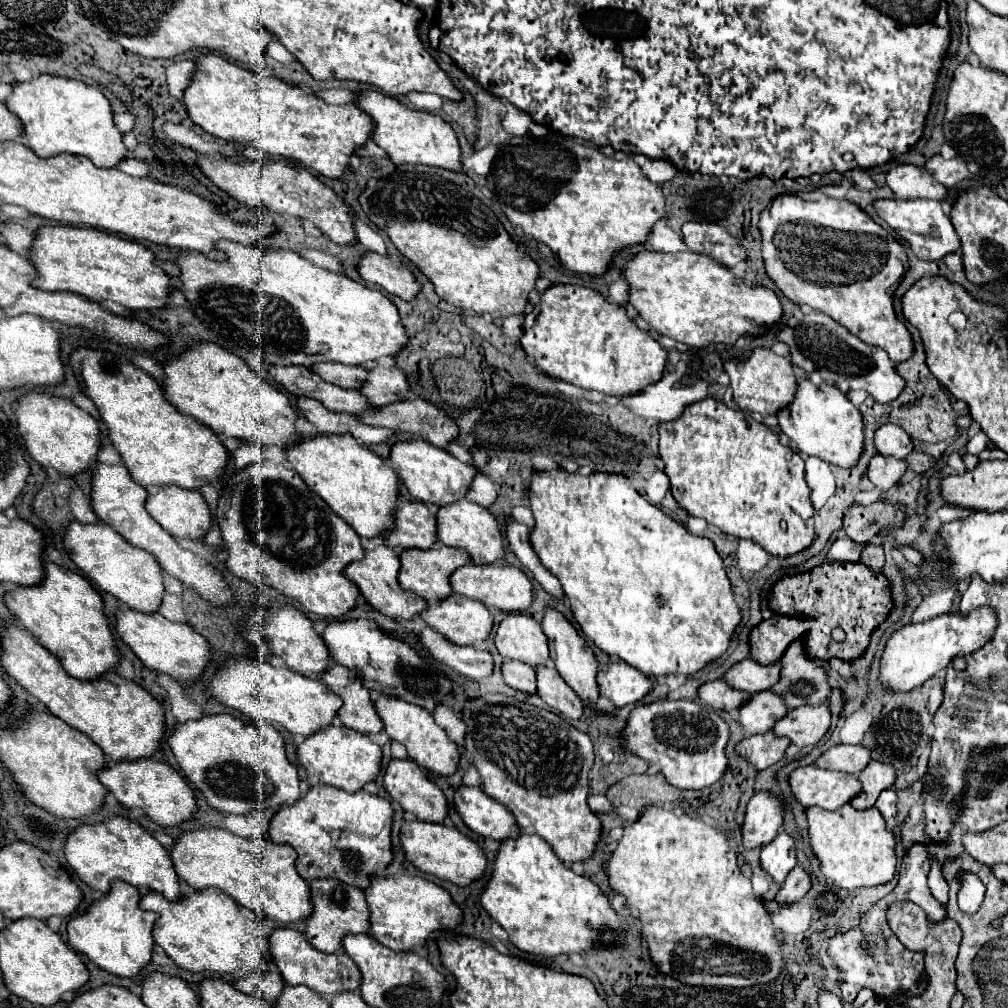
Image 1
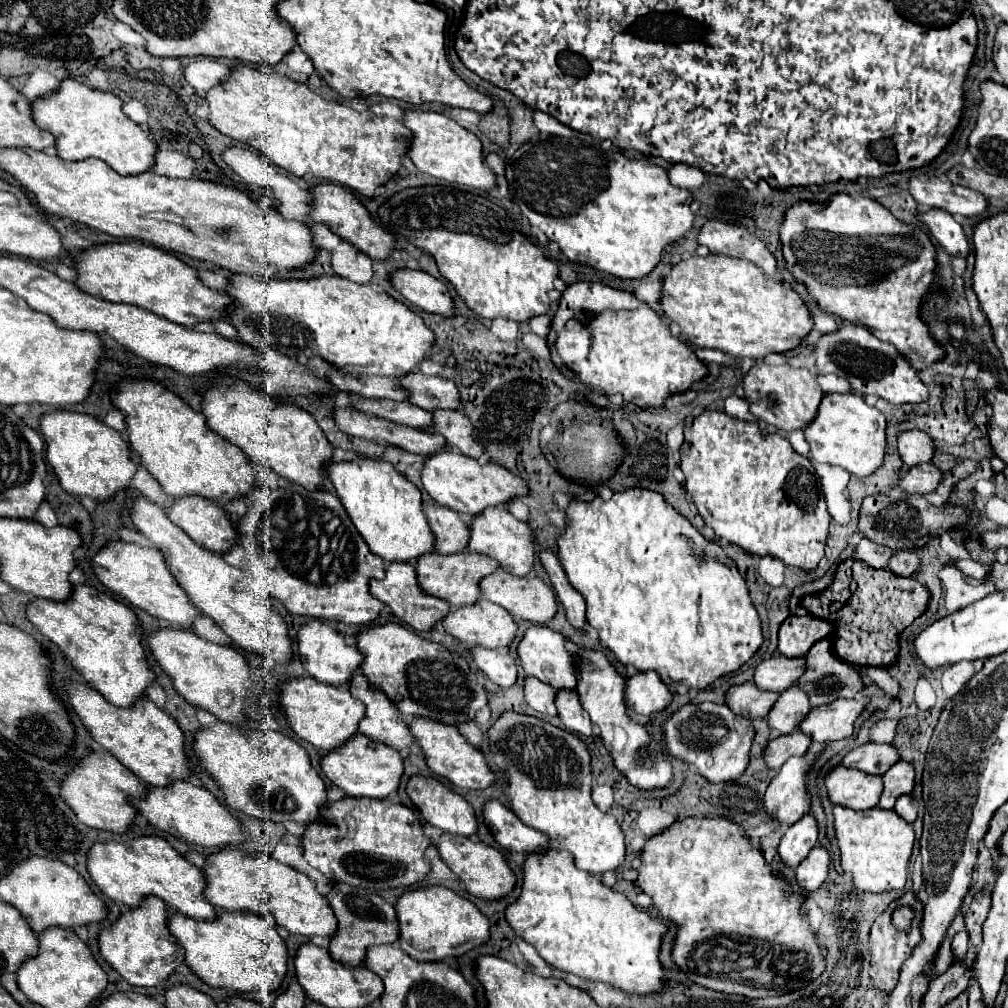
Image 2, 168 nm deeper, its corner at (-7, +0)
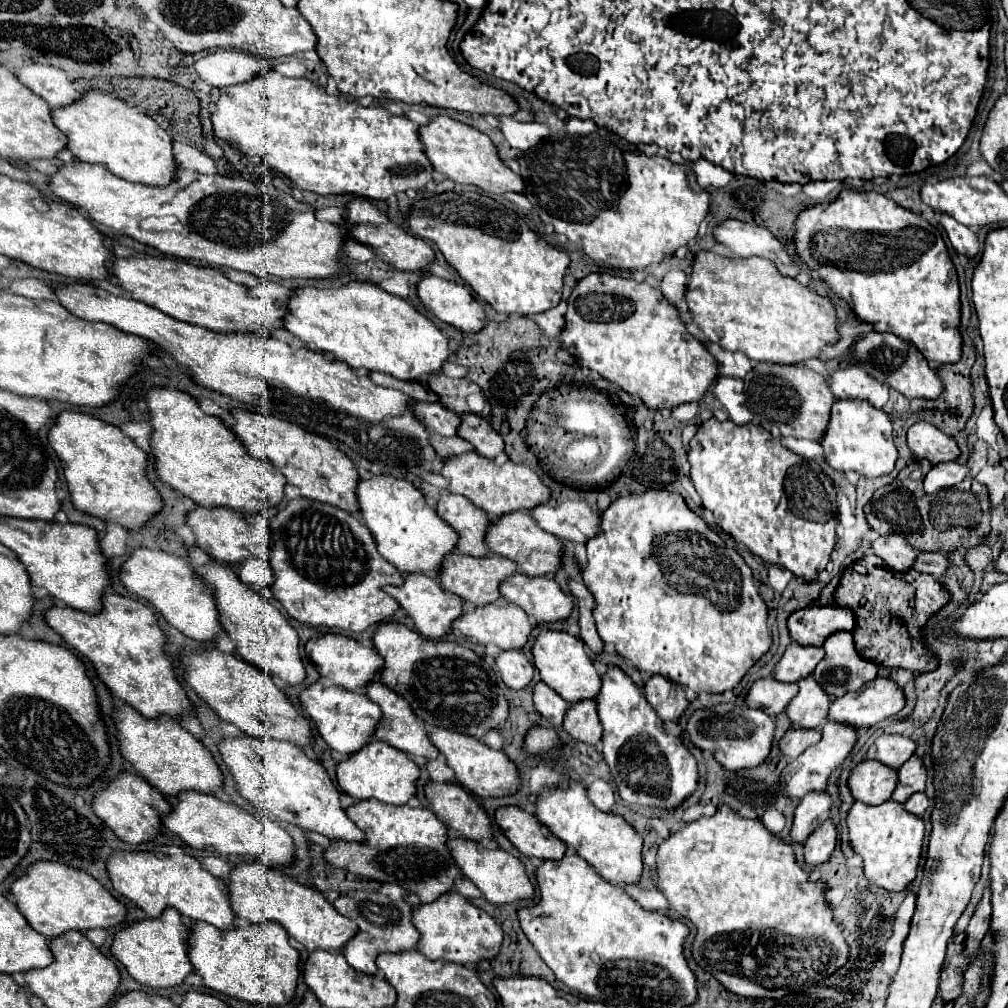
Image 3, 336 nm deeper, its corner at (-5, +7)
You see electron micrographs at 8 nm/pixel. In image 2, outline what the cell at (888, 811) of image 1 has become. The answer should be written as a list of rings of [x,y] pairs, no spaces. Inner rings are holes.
[[[898,796],[894,810],[898,812],[898,816],[902,816],[902,820],[906,820],[908,824],[912,824],[918,816],[918,804],[912,796]]]

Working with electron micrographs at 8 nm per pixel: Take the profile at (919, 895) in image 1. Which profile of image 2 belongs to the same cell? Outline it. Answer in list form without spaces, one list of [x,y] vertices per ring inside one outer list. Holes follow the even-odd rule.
[[[908,890],[902,898],[890,902],[890,906],[874,920],[872,924],[872,930],[870,930],[870,936],[868,936],[868,942],[870,942],[870,954],[872,954],[872,962],[870,962],[870,978],[872,978],[872,986],[876,990],[882,990],[882,992],[890,992],[896,988],[898,984],[898,972],[900,972],[900,966],[912,956],[914,948],[920,944],[920,920],[922,920],[922,902],[918,900],[916,892],[914,890]],[[896,904],[910,904],[916,915],[914,916],[914,922],[912,922],[912,930],[910,932],[902,932],[902,930],[896,930],[892,924],[890,924],[890,914],[892,910],[896,908]]]

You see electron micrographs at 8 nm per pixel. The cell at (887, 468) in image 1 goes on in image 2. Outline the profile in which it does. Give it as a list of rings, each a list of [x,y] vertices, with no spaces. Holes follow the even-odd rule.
[[[926,462],[926,464],[918,464],[918,466],[912,466],[908,470],[900,470],[898,472],[898,488],[906,488],[908,492],[914,492],[914,494],[928,494],[932,492],[942,480],[942,472]]]

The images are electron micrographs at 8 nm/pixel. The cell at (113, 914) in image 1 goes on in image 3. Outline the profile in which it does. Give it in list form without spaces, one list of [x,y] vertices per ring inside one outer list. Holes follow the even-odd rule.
[[[166,909],[158,919],[144,919],[128,925],[124,931],[114,935],[112,955],[128,969],[128,973],[146,987],[174,987],[182,985],[186,975],[192,973],[192,963],[188,959],[190,951],[190,927],[182,921],[176,909]]]

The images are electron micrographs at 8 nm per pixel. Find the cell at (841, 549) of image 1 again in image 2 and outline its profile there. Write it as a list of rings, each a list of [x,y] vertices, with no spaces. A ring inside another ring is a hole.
[[[862,538],[860,544],[854,548],[852,556],[856,560],[866,562],[872,568],[886,568],[886,562],[892,556],[892,550],[886,548],[886,546],[878,546],[878,544],[870,542],[868,538]]]

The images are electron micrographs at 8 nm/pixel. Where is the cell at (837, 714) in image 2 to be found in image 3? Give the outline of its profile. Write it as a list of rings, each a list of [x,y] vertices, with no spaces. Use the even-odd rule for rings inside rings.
[[[876,677],[868,687],[846,693],[830,705],[830,721],[854,727],[874,727],[876,723],[900,713],[906,705],[902,687],[892,677]]]

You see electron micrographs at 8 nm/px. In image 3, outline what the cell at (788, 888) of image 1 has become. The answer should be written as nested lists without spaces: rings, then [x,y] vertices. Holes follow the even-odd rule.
[[[826,819],[816,831],[812,831],[812,835],[808,837],[808,841],[804,843],[806,863],[810,867],[824,863],[832,855],[832,851],[836,847],[836,841],[838,841],[836,825],[834,825],[832,819]]]

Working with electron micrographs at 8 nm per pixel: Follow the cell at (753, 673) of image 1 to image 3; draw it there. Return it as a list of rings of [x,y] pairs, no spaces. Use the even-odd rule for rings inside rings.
[[[792,643],[780,663],[774,669],[774,679],[782,683],[796,683],[804,677],[808,677],[814,667],[824,659],[822,647],[804,647],[798,643]]]

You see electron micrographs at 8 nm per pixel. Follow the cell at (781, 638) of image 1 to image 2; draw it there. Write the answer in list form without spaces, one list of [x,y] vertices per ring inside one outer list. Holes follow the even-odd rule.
[[[788,616],[780,624],[778,632],[778,652],[790,658],[804,656],[810,646],[834,632],[834,624],[820,620],[816,616]]]

